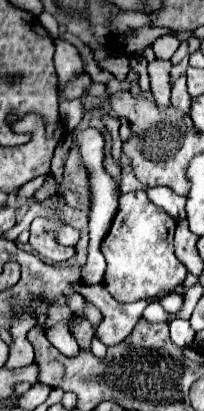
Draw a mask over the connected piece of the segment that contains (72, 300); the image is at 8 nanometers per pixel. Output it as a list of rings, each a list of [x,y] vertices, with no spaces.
[[[72,293],[67,298],[67,305],[76,316],[83,316],[85,299],[78,293]]]

